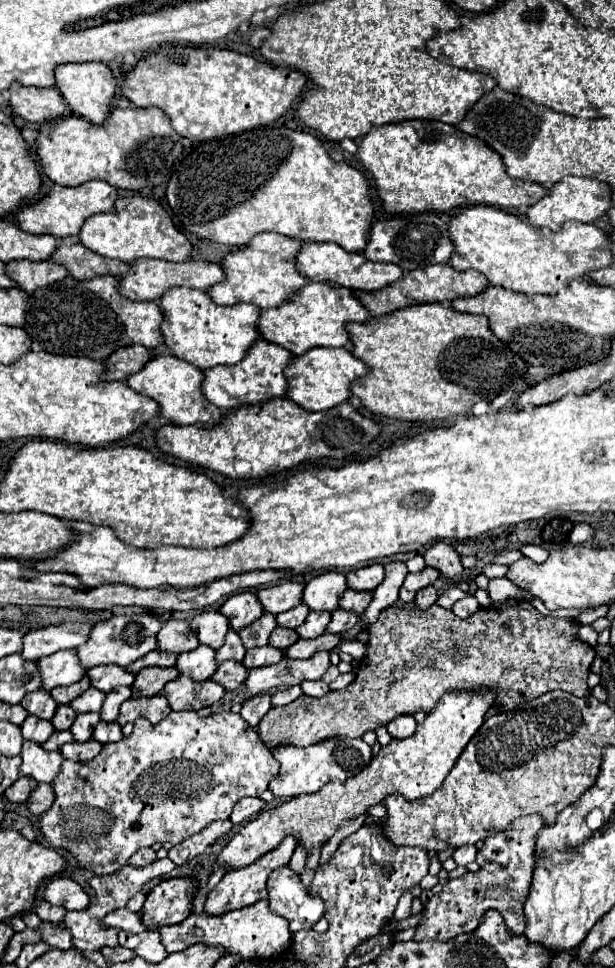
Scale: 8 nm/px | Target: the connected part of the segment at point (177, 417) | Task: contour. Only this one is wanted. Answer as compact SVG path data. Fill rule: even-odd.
M175 356L151 358L145 364L145 368L131 374L125 382L135 392L153 398L159 404L159 414L173 424L193 424L193 426L213 428L213 426L219 424L219 420L223 416L223 412L217 406L209 404L201 394L203 372L199 368L195 368L193 364L177 360Z

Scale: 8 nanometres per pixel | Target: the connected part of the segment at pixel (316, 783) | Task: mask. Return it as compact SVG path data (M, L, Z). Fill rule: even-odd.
M343 736L325 738L307 748L295 748L291 744L281 744L281 746L273 748L271 752L281 762L281 770L279 770L277 778L273 778L269 782L269 790L277 798L293 798L299 794L317 792L323 784L327 784L329 780L335 780L335 778L347 780L347 778L355 776L357 772L361 772L369 764L369 758L373 758L371 746L365 744L361 738L343 738Z

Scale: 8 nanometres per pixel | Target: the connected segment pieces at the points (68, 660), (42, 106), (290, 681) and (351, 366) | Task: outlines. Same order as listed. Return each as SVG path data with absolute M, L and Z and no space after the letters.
M77 650L55 652L37 660L37 664L43 676L43 690L47 692L55 686L69 686L79 682L87 672L77 658Z
M13 84L9 88L9 104L13 112L21 116L25 122L37 122L37 124L51 118L61 118L69 112L57 88L35 88L35 86Z
M317 652L305 660L283 658L273 666L251 668L249 678L245 680L245 686L255 696L275 688L299 684L301 680L317 680L317 678L323 678L329 664L331 664L329 652Z
M311 348L301 356L293 356L289 366L285 368L287 392L285 398L293 400L297 406L309 412L329 410L345 400L349 400L349 384L357 376L365 376L369 370L363 362L359 362L347 348Z

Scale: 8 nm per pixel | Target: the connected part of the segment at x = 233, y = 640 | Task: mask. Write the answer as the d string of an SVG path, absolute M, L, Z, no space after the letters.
M229 630L227 632L227 640L225 644L217 650L217 662L225 662L225 660L237 660L241 662L243 660L243 654L245 654L245 648L243 648L243 642L239 638L239 634L235 630Z

